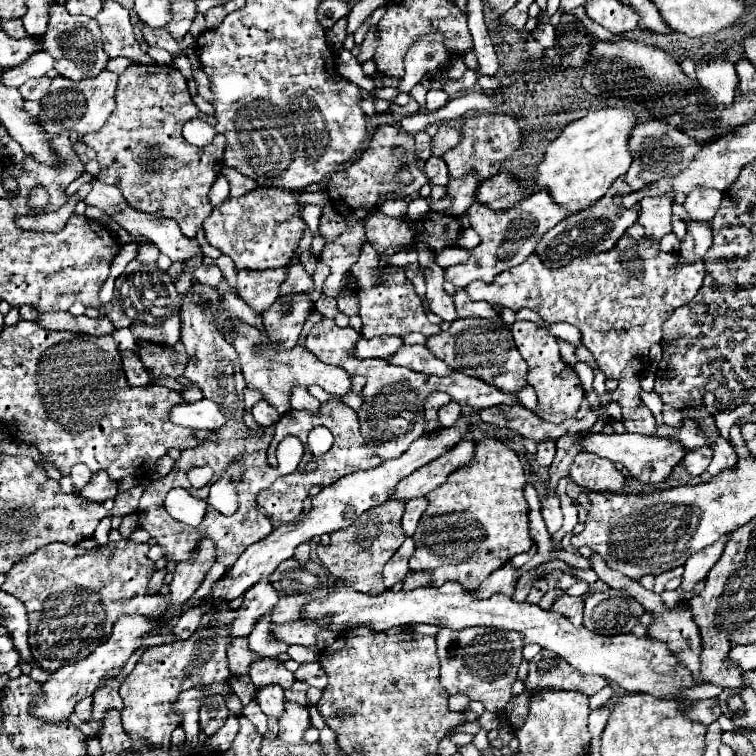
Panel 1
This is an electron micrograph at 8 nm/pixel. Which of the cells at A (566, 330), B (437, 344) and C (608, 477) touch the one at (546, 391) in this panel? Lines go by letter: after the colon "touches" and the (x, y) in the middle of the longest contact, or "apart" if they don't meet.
A: touches (547, 331)
B: touches (526, 364)
C: apart

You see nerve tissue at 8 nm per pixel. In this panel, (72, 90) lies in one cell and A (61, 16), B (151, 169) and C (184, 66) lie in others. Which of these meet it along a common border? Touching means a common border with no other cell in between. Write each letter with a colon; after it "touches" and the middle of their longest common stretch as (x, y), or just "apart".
A: touches (81, 78)
B: touches (110, 113)
C: apart

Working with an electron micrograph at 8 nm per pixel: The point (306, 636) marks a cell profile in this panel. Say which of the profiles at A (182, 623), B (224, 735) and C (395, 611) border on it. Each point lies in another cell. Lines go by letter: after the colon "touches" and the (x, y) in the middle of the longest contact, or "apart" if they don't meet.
A: apart
B: apart
C: touches (310, 621)

